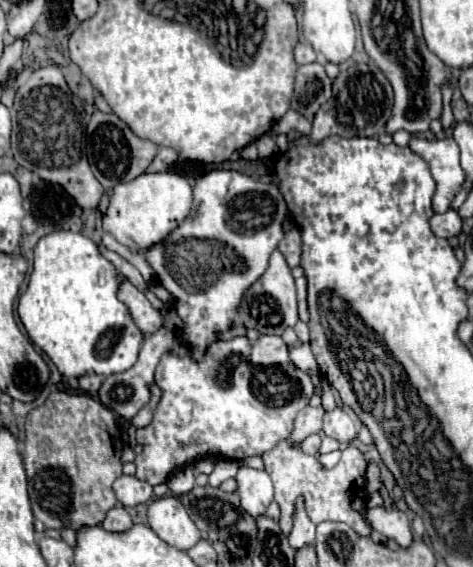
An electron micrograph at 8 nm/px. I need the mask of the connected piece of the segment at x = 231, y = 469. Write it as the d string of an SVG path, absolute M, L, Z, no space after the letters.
M219 460L219 462L215 464L215 472L217 472L217 486L219 486L223 480L227 480L227 478L235 476L237 468L239 468L239 462L235 462L235 460Z

